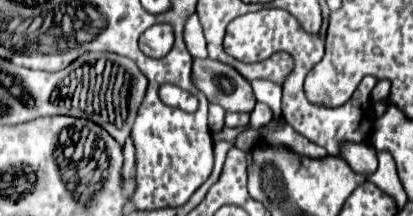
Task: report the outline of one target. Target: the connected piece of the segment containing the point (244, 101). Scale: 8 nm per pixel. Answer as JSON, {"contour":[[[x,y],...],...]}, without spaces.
{"contour":[[[193,60],[193,82],[209,98],[227,112],[253,112],[257,100],[251,84],[231,66],[215,60]]]}

